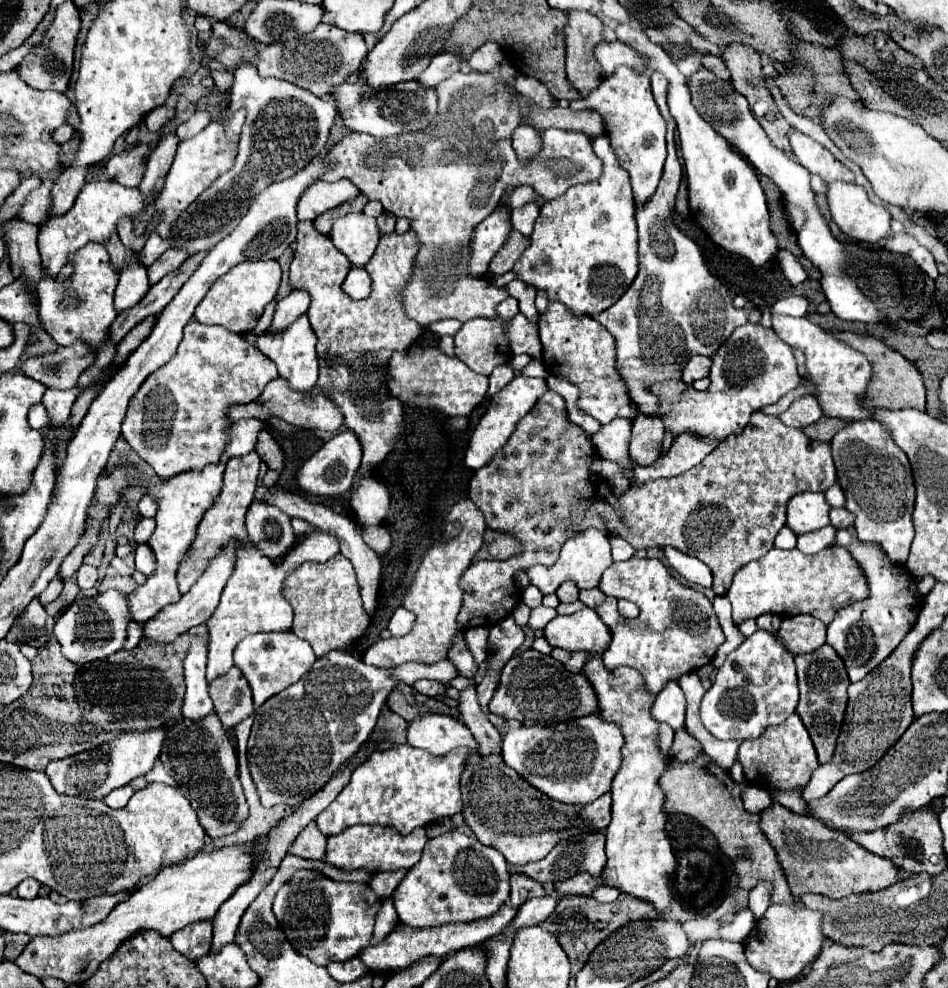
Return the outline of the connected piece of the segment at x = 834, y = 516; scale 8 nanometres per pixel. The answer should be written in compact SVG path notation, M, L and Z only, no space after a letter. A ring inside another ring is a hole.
M832 508L830 510L830 524L834 528L850 528L852 526L852 514L844 508Z

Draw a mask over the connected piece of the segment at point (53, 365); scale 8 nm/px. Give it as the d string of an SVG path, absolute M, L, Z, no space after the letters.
M84 344L58 348L52 354L28 358L22 366L22 374L42 382L48 388L68 390L76 386L78 376L94 362L92 356L92 350Z

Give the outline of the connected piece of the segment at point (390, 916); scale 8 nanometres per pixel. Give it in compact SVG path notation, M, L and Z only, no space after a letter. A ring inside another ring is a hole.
M391 897L383 899L381 909L379 910L374 927L374 934L372 934L372 942L368 946L374 946L376 942L382 942L390 930L394 928L394 924L398 924L398 916L396 916L396 910L394 908L393 900Z

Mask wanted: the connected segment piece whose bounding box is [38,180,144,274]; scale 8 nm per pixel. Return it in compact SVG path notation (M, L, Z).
M92 180L84 184L74 206L66 214L52 216L46 224L40 226L38 248L42 254L44 274L58 274L64 262L68 260L68 254L80 250L88 242L104 244L110 238L110 234L116 230L116 222L120 216L134 218L134 214L142 210L144 210L144 204L138 190L124 188L112 180Z

